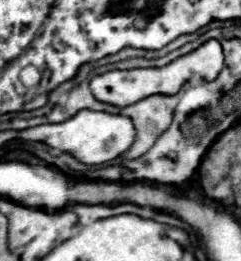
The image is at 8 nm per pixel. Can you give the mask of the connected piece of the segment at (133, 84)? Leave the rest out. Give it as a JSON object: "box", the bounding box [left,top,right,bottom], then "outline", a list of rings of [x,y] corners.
{"box":[91,40,223,106],"outline":[[[207,40],[197,50],[173,60],[163,68],[133,68],[133,70],[111,70],[91,80],[91,92],[99,102],[113,106],[127,106],[151,94],[177,94],[179,88],[193,76],[199,74],[205,80],[215,80],[223,68],[223,50],[217,40]]]}

